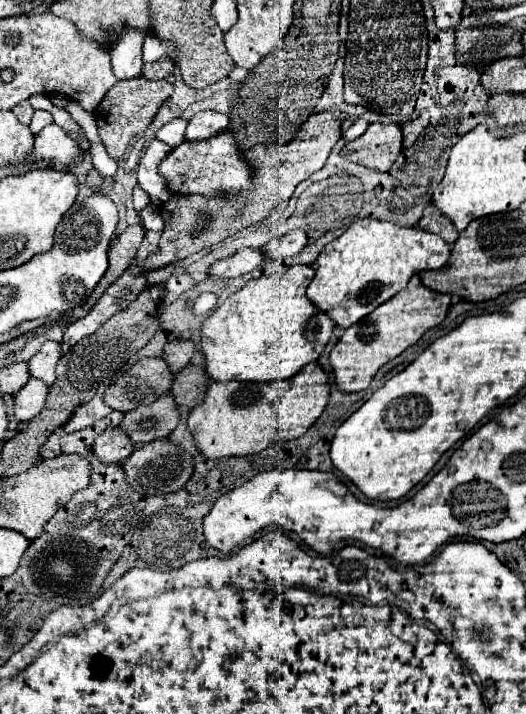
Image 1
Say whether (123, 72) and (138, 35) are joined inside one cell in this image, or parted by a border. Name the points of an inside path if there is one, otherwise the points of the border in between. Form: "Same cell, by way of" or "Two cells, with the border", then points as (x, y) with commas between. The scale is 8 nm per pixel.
Same cell, by way of (126, 55)

